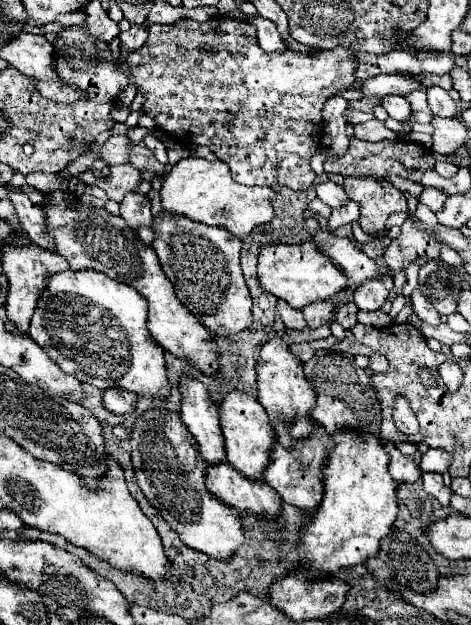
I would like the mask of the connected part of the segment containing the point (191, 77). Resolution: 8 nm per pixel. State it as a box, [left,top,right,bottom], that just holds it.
[126,16,356,190]

